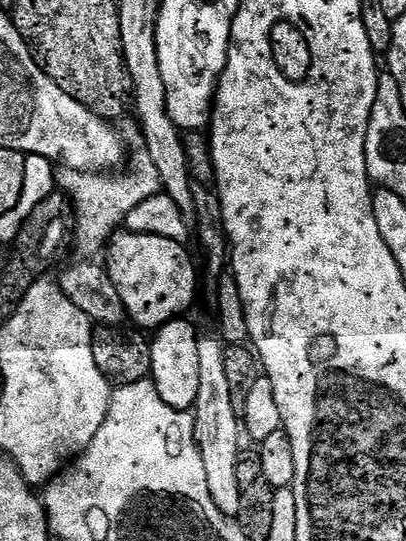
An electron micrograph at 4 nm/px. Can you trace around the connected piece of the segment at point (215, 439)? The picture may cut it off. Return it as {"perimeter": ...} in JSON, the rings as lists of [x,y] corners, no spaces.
{"perimeter":[[[202,335],[198,342],[197,354],[200,355],[200,389],[193,409],[195,418],[195,440],[205,464],[205,478],[213,502],[223,514],[236,517],[240,510],[240,491],[237,483],[237,462],[241,458],[239,444],[243,439],[241,418],[235,400],[230,393],[229,381],[225,373],[224,341]]]}

